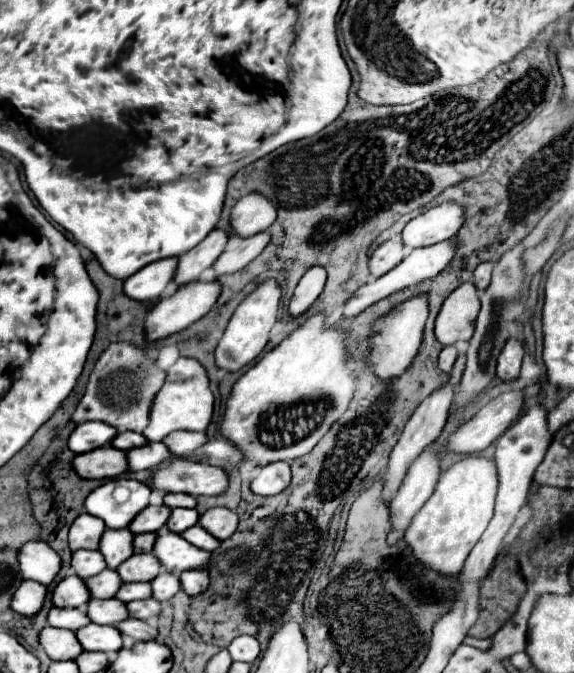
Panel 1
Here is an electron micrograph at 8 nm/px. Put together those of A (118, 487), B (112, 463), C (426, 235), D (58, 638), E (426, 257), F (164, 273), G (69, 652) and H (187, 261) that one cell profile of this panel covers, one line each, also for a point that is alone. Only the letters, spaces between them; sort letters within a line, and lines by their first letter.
A
B
C
D G
E
F
H

